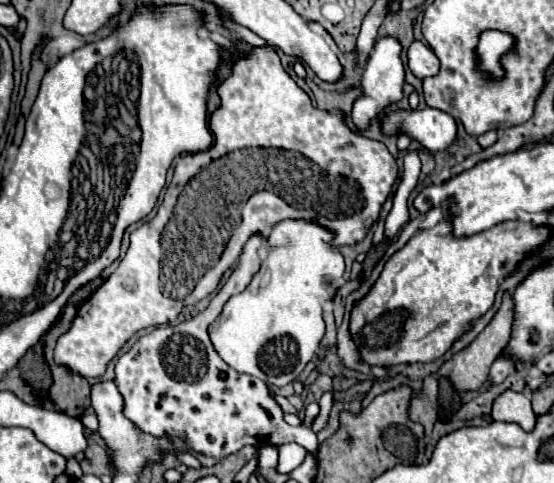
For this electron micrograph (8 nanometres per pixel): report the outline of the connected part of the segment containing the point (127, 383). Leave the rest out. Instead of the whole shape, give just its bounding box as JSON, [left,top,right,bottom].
[115,234,319,460]

